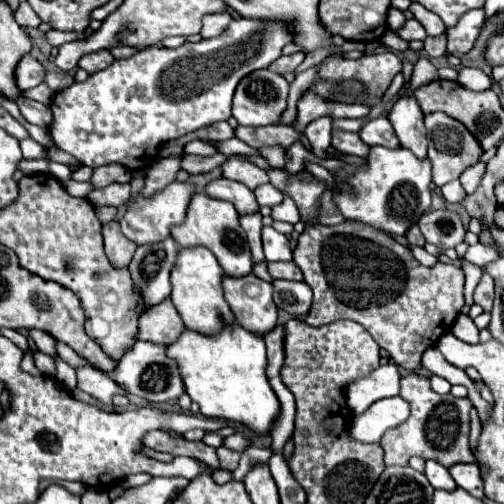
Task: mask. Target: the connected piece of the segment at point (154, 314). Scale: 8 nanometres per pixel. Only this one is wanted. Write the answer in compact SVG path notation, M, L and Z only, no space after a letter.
M165 299L159 305L151 307L139 319L139 339L145 339L145 341L171 345L179 339L183 329L185 325L179 313L175 311L171 299Z

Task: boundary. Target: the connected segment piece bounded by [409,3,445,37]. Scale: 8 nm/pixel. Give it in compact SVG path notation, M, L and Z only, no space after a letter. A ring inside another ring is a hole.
M411 3L411 7L409 7L409 11L415 15L415 19L425 27L425 31L427 31L427 35L431 35L431 37L437 37L437 35L441 35L441 33L445 33L445 27L443 27L443 21L435 15L435 13L431 13L431 11L427 11L427 9L423 9L423 5L421 3Z

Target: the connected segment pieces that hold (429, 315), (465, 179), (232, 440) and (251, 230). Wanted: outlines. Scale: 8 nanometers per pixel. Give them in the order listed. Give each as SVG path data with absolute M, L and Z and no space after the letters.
M345 221L333 227L319 223L307 225L293 251L293 261L301 269L303 281L313 289L313 305L305 315L309 325L321 327L339 319L361 323L377 341L377 345L389 351L391 359L405 369L417 369L421 365L423 351L433 347L439 335L447 333L459 315L459 289L463 289L463 271L459 265L439 261L433 267L425 267L405 245L365 223Z
M479 161L477 165L471 165L471 167L467 167L467 169L461 173L459 181L461 181L461 185L463 185L463 189L465 189L467 193L473 193L473 191L477 189L477 185L481 183L481 179L483 179L483 175L485 175L485 167L487 167L487 163Z
M229 435L229 437L225 437L225 439L223 439L223 445L241 453L241 451L247 447L247 439L245 439L245 437L241 437L241 435Z
M251 213L251 215L241 215L239 223L247 233L247 241L251 247L251 255L253 255L253 263L255 261L265 261L263 259L263 249L261 249L261 213Z

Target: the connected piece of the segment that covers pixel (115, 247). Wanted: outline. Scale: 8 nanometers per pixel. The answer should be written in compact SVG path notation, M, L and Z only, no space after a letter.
M109 221L103 225L103 237L105 237L105 251L113 267L129 265L137 245L121 233L117 221Z

